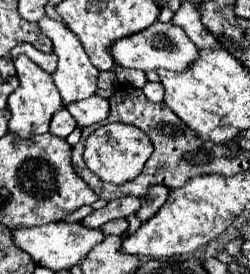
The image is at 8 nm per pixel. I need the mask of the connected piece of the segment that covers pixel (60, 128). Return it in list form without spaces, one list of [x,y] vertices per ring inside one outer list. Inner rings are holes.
[[[66,108],[52,116],[52,122],[50,122],[50,132],[52,134],[56,134],[60,138],[66,138],[74,128],[76,128],[76,120],[70,116],[70,112]]]

